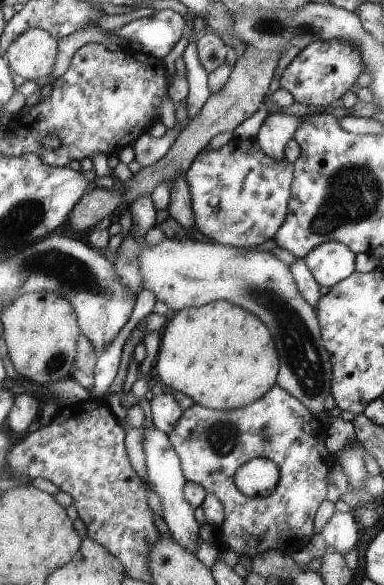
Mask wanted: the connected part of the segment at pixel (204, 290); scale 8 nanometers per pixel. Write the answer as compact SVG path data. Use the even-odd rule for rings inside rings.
M164 238L153 248L146 249L142 239L139 242L139 271L143 288L154 293L156 300L161 300L167 308L176 312L184 307L199 307L218 299L227 300L259 317L271 331L275 348L279 355L279 372L275 384L291 393L296 400L304 404L309 411L316 413L324 410L324 398L331 392L331 361L330 353L323 344L319 333L318 314L298 294L297 284L288 265L276 259L270 252L246 251L230 246L220 246L220 243L198 242L194 239L170 240Z

